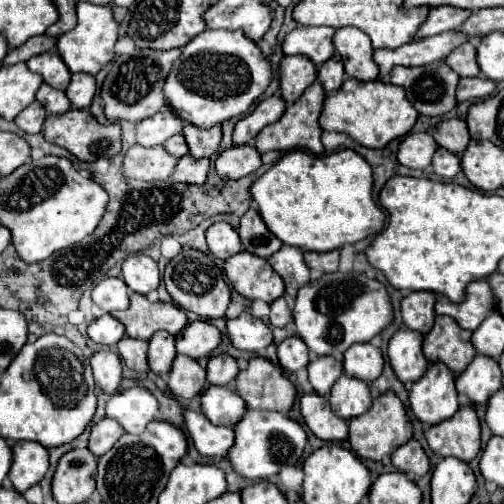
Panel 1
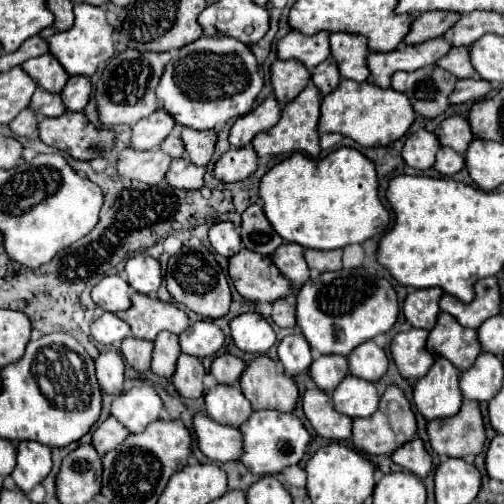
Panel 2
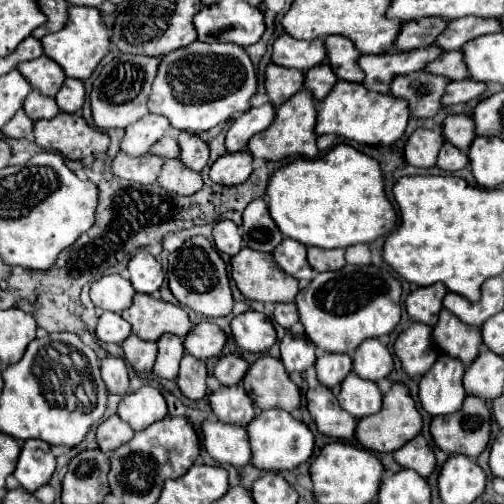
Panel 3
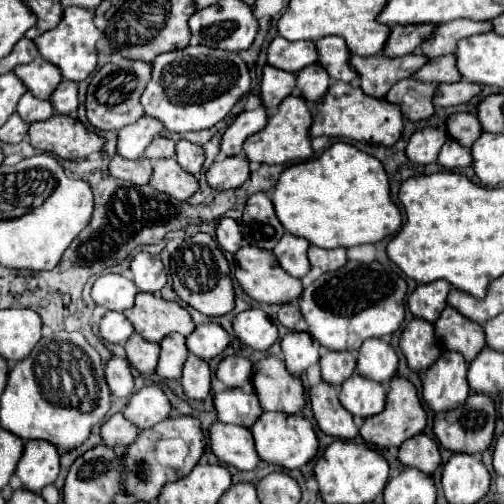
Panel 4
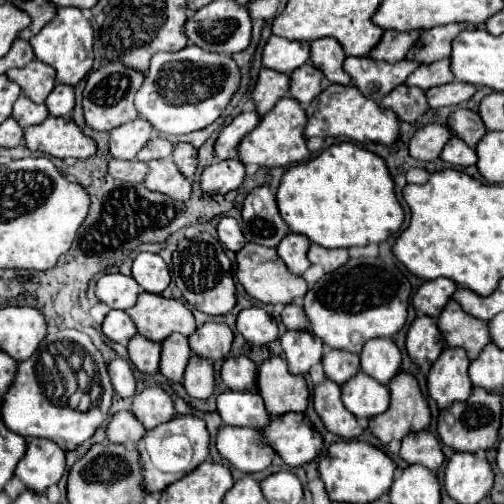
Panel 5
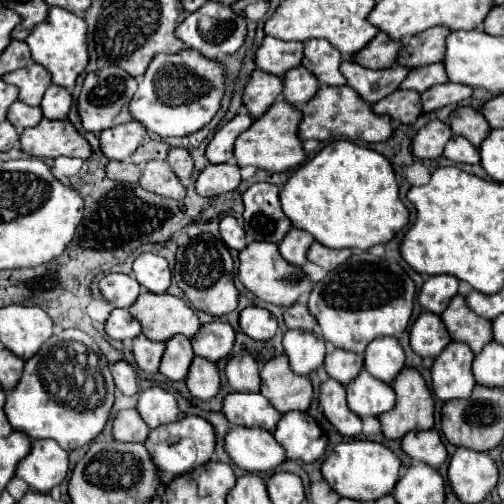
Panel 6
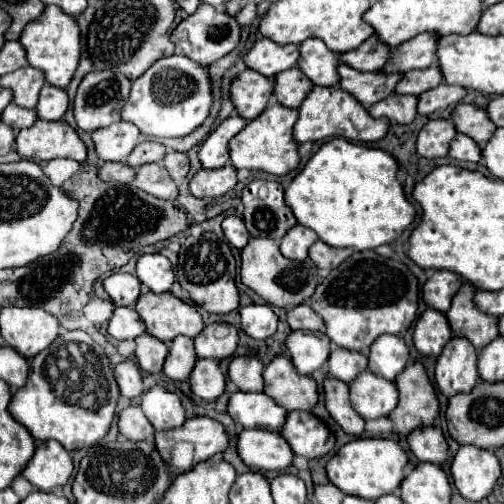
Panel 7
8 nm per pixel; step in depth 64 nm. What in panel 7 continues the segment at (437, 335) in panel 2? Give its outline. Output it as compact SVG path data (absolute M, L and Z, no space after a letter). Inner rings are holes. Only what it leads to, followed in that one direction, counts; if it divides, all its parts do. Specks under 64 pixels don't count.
M464 282L458 294L454 296L446 316L456 336L468 338L476 346L476 350L482 350L486 344L498 338L498 318L476 308L474 304L476 290L478 288L474 284Z

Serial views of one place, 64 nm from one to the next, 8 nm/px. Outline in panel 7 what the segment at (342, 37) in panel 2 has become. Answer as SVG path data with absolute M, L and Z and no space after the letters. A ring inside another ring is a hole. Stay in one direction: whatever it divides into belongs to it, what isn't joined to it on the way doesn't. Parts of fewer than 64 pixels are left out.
M308 38L300 44L298 68L310 78L316 86L336 86L336 54L332 54L326 44L318 38Z

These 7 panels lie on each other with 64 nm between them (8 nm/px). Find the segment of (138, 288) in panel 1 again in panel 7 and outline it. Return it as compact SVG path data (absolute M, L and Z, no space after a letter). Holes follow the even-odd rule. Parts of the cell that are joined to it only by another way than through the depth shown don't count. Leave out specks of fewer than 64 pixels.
M142 254L136 264L136 276L156 294L168 292L174 284L172 264L162 254Z

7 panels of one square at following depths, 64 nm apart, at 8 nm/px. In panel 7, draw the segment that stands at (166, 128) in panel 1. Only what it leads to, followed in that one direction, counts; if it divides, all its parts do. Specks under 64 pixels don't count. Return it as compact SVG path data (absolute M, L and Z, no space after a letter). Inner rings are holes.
M116 122L92 132L92 142L102 162L124 162L138 144L138 140L140 134L136 132L136 128L124 122Z

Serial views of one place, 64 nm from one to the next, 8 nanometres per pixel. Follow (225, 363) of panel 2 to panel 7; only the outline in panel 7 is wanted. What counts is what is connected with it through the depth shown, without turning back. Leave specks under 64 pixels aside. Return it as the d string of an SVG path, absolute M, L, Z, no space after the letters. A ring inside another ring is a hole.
M236 356L230 362L228 376L242 392L262 392L264 390L262 370L264 370L264 364L258 358L254 358L254 356Z

